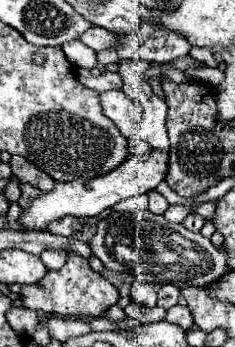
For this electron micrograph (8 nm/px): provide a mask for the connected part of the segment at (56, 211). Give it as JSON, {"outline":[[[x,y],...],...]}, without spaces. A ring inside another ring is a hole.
{"outline":[[[153,148],[151,152],[147,152],[143,156],[129,156],[121,166],[117,166],[113,172],[109,172],[105,176],[97,176],[97,178],[87,180],[87,182],[75,180],[75,182],[55,184],[55,188],[51,192],[41,194],[39,198],[35,198],[29,204],[29,208],[21,214],[19,222],[27,230],[43,230],[49,226],[51,220],[63,218],[67,214],[81,216],[81,218],[97,216],[99,212],[115,206],[119,200],[147,194],[149,190],[157,188],[157,184],[163,182],[167,176],[167,160],[169,160],[169,152],[159,152],[157,148]]]}

